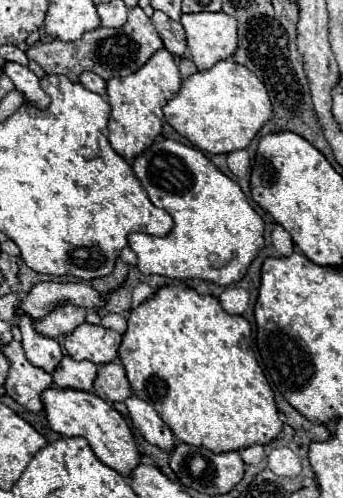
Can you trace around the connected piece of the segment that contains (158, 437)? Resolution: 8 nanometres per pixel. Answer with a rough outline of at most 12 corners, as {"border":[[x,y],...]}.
{"border":[[128,397],[132,425],[168,453],[176,439],[152,405]]}

